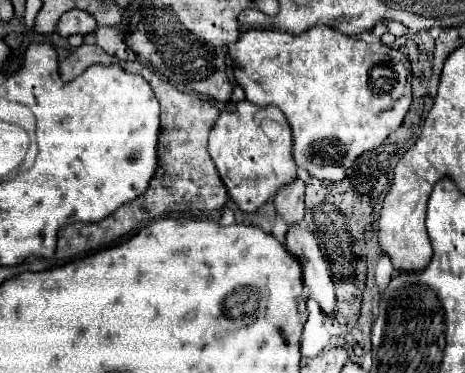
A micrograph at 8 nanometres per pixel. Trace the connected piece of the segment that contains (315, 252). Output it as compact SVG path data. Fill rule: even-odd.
M299 223L289 225L285 247L293 253L303 265L303 283L309 287L311 297L319 303L321 311L333 315L335 313L335 293L329 277L327 261L315 241L315 235L301 227Z

